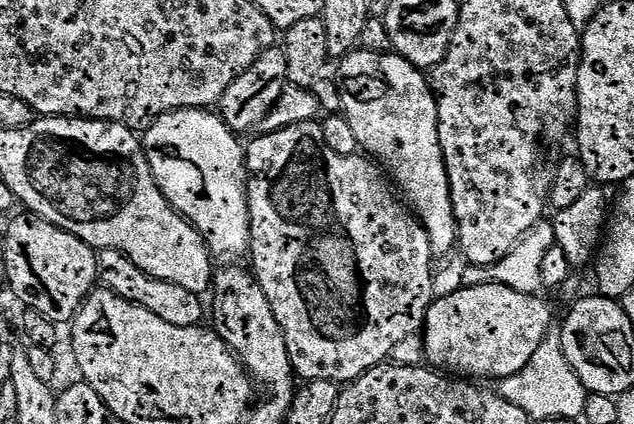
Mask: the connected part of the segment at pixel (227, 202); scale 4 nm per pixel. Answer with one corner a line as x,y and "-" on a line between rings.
176,109
156,118
143,133
145,157
161,194
205,236
214,258
237,257
249,248
249,190
245,149
216,112
209,109

